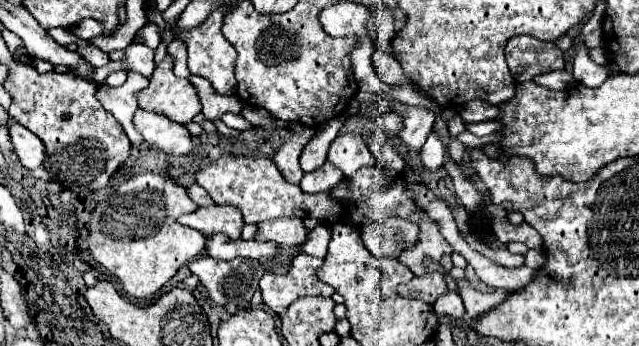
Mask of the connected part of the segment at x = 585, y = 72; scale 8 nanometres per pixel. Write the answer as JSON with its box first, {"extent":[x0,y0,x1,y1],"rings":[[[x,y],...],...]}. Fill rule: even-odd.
{"extent":[573,48,609,88],"rings":[[[581,48],[575,54],[573,60],[573,78],[577,84],[585,84],[589,88],[597,88],[605,82],[605,78],[609,76],[609,70],[605,66],[599,66],[591,60],[589,56],[589,48]]]}

